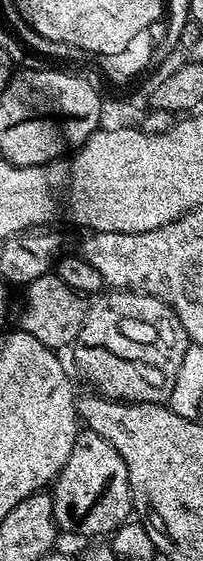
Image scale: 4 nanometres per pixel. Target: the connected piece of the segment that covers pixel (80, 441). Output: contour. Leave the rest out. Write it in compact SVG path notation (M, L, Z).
M88 431L78 432L75 443L71 447L71 456L63 463L63 471L59 471L56 481L52 482L53 518L62 534L77 533L85 525L85 520L97 509L97 529L105 535L112 535L119 526L130 520L133 513L131 487L127 479L127 463L123 463L123 455L103 439L103 435L95 435Z

